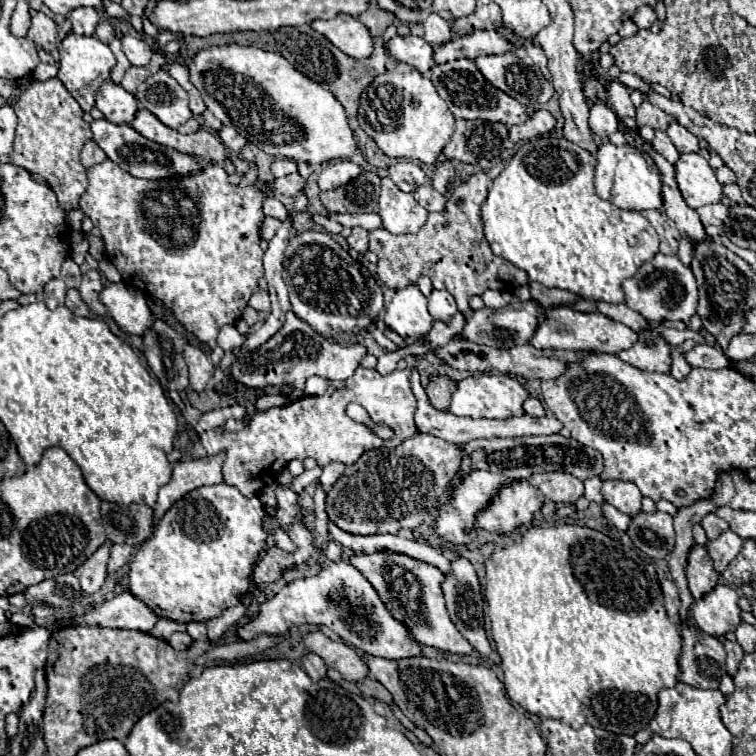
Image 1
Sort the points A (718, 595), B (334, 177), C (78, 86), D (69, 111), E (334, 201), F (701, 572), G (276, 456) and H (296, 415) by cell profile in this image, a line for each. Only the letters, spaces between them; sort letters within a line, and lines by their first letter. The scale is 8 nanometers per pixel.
A
B
C
D
E
F
G H

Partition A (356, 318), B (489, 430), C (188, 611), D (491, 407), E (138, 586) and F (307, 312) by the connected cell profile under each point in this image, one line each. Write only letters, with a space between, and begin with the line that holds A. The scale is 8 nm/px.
A F
B
C E
D

